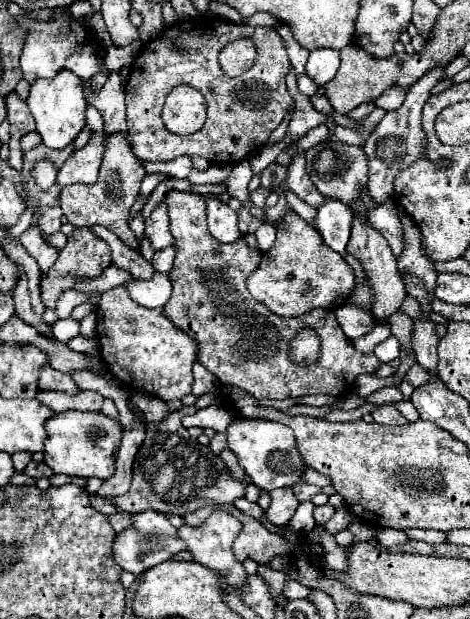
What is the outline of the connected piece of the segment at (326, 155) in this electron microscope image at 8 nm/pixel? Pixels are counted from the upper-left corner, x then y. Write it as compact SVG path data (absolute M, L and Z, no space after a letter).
M320 142L306 150L306 168L308 174L322 196L336 196L344 202L352 202L360 190L366 186L366 154L360 146L348 146L344 142Z

